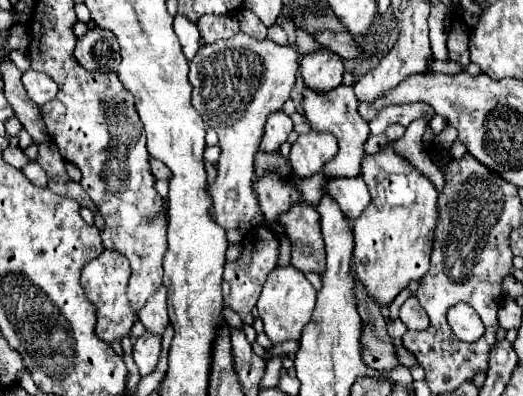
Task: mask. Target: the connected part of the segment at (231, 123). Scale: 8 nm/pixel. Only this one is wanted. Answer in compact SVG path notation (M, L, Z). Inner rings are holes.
M244 32L200 48L190 62L194 108L220 138L222 154L218 178L208 188L214 200L212 214L226 230L240 228L244 222L262 216L258 196L254 192L254 154L260 146L268 114L282 108L282 104L290 98L298 66L300 54L292 44L280 46L268 40L248 44L248 34Z

